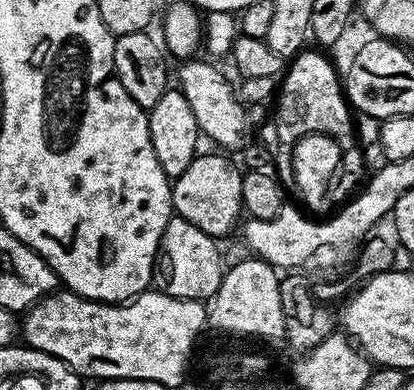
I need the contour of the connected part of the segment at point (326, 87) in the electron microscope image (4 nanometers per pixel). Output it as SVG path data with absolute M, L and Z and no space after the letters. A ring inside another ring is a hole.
M304 49L290 59L278 83L277 97L273 102L275 134L279 137L279 150L277 146L273 158L277 163L278 177L283 180L292 177L291 150L306 134L328 134L340 148L347 148L347 145L354 143L357 138L353 129L353 110L345 97L340 71L338 74L334 64L325 55L318 54L323 52L311 49Z

